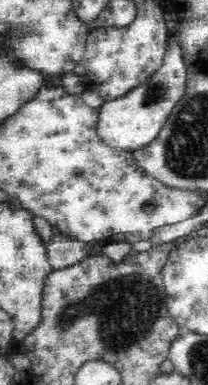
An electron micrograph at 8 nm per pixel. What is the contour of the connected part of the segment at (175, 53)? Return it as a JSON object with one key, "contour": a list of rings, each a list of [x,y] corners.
{"contour":[[[172,33],[169,37],[169,43],[162,66],[154,71],[152,76],[136,88],[133,88],[125,94],[114,100],[105,101],[99,107],[99,117],[97,122],[97,133],[105,145],[120,151],[136,151],[144,148],[154,141],[162,131],[163,124],[167,121],[169,114],[173,111],[177,102],[183,97],[187,86],[187,66],[185,65],[185,57],[182,52],[180,41],[177,39],[176,33]]]}

